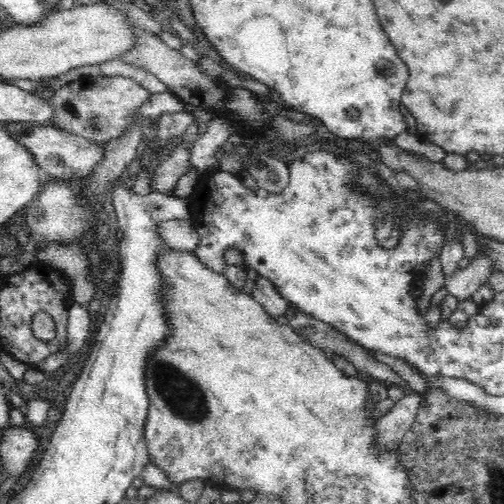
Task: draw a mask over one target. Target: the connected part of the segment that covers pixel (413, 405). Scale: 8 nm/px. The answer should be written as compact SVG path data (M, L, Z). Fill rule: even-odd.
M423 394L405 395L397 400L384 416L381 416L375 430L376 447L389 451L398 447L404 435L416 423L416 416Z

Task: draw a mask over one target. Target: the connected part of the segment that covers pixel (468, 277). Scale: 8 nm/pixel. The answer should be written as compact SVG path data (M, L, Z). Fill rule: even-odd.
M478 244L475 257L465 268L452 271L452 274L445 278L444 287L448 293L462 302L470 298L474 292L478 292L482 286L488 285L490 276L496 272L498 272L498 267L482 249L482 245Z

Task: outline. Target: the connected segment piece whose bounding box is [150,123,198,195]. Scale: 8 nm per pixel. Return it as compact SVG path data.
M193 123L184 132L183 139L179 139L172 147L169 157L162 161L151 175L152 192L158 191L168 195L178 184L178 178L194 169L191 149L192 144L196 142L196 136L198 136L198 126Z

